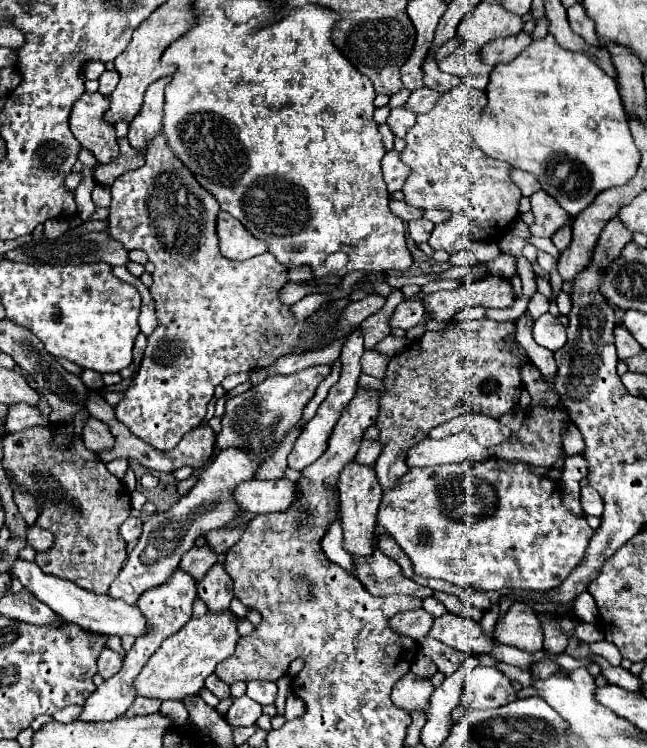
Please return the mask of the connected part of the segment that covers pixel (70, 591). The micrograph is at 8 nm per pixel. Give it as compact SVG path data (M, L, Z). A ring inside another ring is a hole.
M15 558L13 564L9 566L9 574L13 578L17 578L23 584L23 588L33 592L33 596L37 600L41 600L53 612L57 612L65 622L73 622L73 624L81 626L83 630L101 632L101 634L115 634L115 636L123 636L123 634L139 636L147 630L145 618L141 616L141 612L135 606L129 606L123 600L113 600L107 594L93 594L93 592L89 592L89 590L85 590L69 580L59 578L59 576L45 574L35 562Z

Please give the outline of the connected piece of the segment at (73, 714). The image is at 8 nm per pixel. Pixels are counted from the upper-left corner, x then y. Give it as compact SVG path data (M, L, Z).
M73 704L73 706L67 706L67 708L59 710L53 718L55 718L57 722L65 722L65 724L69 724L69 722L75 722L75 718L77 718L79 714L81 714L81 706Z

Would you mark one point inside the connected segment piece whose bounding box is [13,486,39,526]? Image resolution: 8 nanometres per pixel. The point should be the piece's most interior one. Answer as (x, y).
(29, 509)

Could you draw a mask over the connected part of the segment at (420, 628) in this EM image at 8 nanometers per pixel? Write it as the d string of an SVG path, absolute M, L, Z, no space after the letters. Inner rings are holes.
M417 608L417 610L409 610L409 612L397 612L397 616L391 616L389 628L393 628L393 632L399 632L401 636L419 640L419 638L427 636L431 622L433 622L433 616L427 614L423 608L421 610Z

